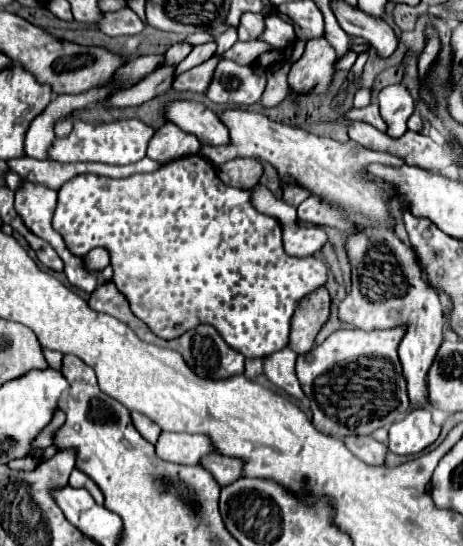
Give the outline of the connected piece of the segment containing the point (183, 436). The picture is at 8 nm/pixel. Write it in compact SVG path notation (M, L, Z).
M160 433L156 441L156 453L164 461L180 465L198 465L200 457L214 453L212 443L206 435L190 433Z

